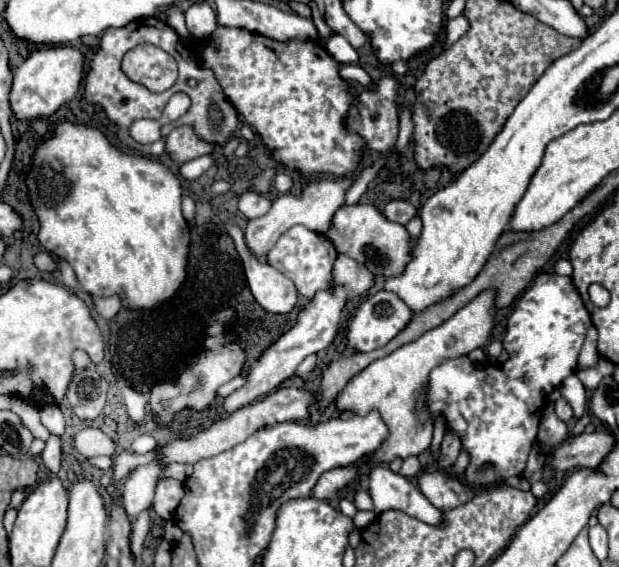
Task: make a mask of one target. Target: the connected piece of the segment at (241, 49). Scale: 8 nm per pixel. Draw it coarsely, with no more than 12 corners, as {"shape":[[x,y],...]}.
{"shape":[[218,27],[198,63],[272,157],[352,175],[364,139],[314,41]]}

